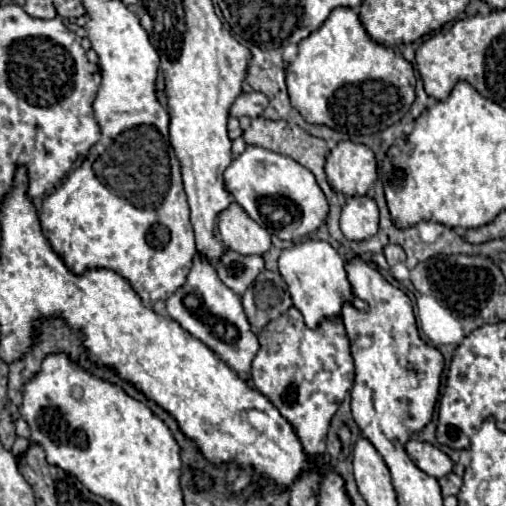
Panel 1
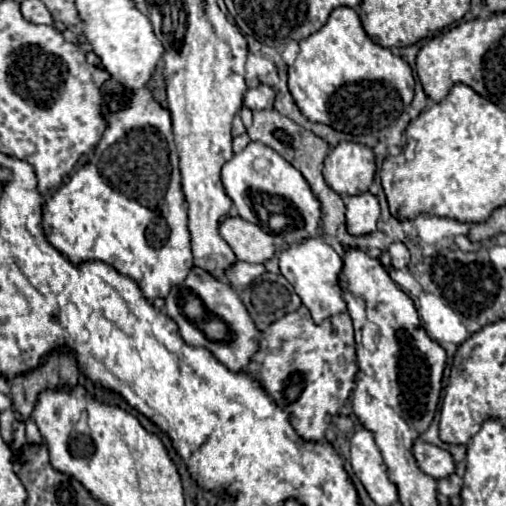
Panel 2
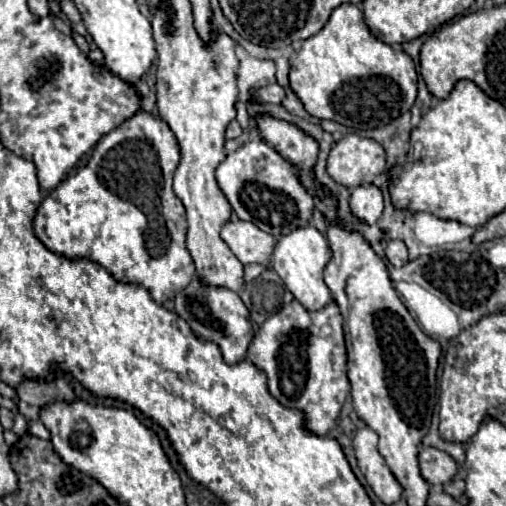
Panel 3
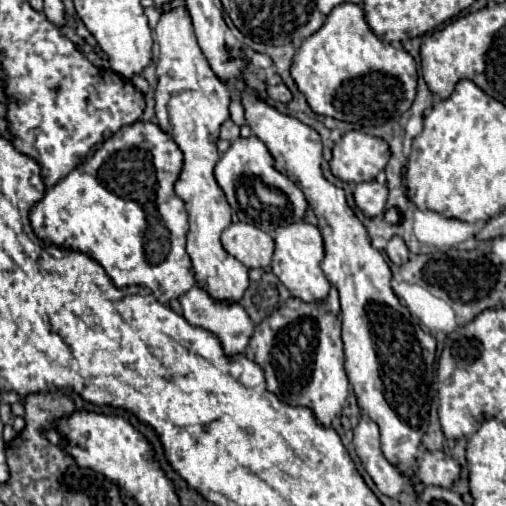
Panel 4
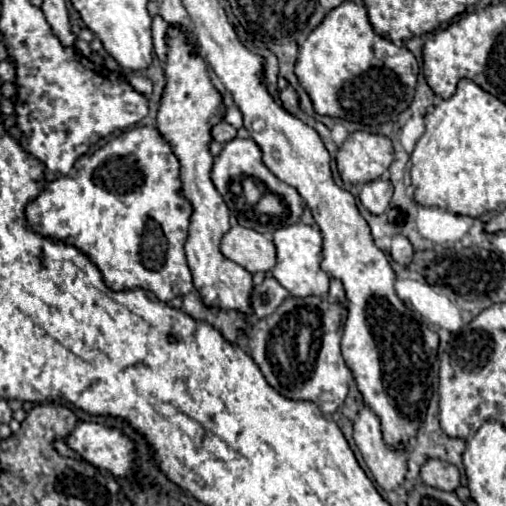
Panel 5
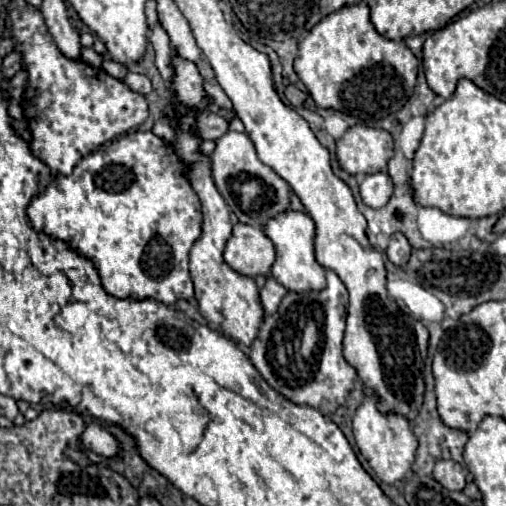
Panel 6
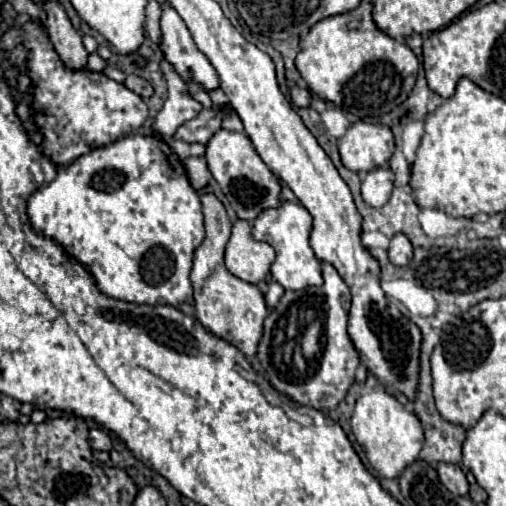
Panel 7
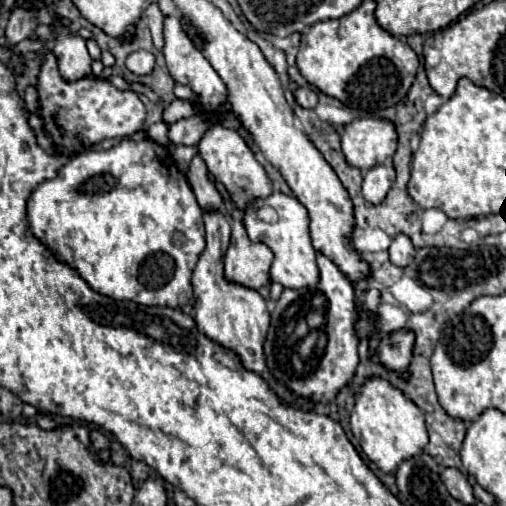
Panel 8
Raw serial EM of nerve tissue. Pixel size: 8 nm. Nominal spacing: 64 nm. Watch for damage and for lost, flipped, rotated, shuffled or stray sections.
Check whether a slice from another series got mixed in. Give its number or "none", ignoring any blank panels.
none

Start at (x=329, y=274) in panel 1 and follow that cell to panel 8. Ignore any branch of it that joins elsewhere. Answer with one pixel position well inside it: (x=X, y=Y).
(x=295, y=267)

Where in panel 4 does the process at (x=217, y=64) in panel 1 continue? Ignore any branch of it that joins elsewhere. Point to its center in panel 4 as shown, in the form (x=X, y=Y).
(x=192, y=103)

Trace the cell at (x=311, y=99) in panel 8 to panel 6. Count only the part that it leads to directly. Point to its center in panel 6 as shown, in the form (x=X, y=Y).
(x=296, y=97)

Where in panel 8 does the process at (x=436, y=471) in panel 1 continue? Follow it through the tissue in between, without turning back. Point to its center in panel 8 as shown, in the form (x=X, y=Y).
(x=457, y=484)

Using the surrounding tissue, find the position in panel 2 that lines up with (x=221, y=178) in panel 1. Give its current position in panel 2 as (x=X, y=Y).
(x=223, y=176)

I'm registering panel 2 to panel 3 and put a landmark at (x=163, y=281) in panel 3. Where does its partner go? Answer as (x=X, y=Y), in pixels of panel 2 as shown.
(x=159, y=278)

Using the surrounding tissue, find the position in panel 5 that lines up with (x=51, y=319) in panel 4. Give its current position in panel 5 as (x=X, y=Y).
(x=49, y=321)

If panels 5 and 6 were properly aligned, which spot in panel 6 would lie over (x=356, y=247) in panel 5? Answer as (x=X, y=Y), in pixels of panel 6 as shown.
(x=352, y=244)

